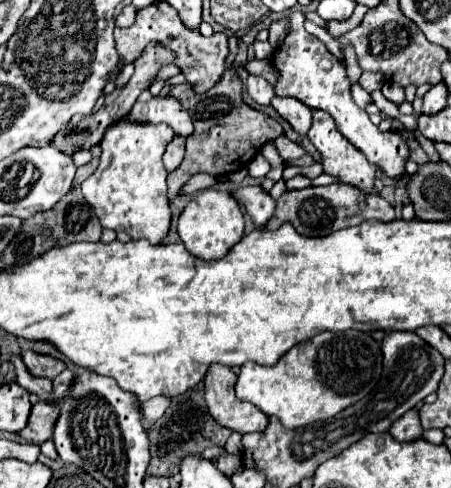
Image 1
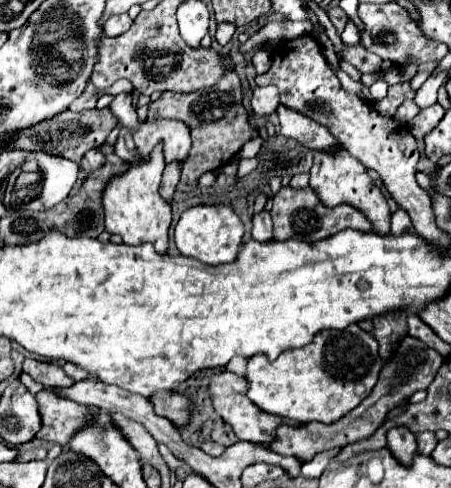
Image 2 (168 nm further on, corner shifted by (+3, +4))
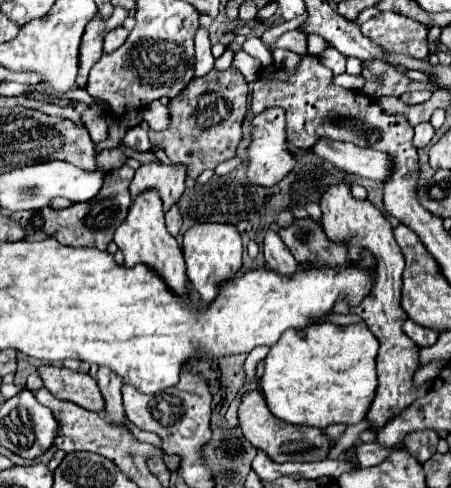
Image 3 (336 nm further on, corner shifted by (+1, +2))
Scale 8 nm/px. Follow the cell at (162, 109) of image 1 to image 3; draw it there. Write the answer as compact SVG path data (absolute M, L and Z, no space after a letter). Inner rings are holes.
M159 160L141 164L135 170L135 176L129 186L131 196L135 198L147 188L157 188L163 200L163 208L169 210L171 204L175 204L185 190L185 174L185 164L163 164Z

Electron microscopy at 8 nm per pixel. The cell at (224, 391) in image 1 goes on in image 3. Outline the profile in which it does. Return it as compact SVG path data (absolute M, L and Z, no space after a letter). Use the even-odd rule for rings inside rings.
M249 390L243 394L237 410L239 426L243 430L243 436L261 452L269 454L271 460L275 462L311 462L325 458L329 448L333 446L331 440L323 440L323 434L319 428L311 426L295 426L287 424L283 420L277 420L267 412L267 404L263 404L263 394L259 390Z

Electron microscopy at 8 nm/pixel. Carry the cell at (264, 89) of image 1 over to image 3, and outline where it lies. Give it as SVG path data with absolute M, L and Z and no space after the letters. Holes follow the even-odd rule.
M267 108L259 116L255 116L253 124L251 124L251 136L253 136L253 142L247 152L247 178L259 186L273 186L295 166L293 154L289 152L289 148L285 144L287 138L285 138L283 108Z

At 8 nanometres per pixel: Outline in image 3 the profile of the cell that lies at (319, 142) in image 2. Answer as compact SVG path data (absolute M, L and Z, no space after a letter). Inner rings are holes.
M319 138L313 146L313 152L343 172L365 176L377 182L383 182L389 172L389 160L383 152L361 148L351 142L337 142L331 138Z

